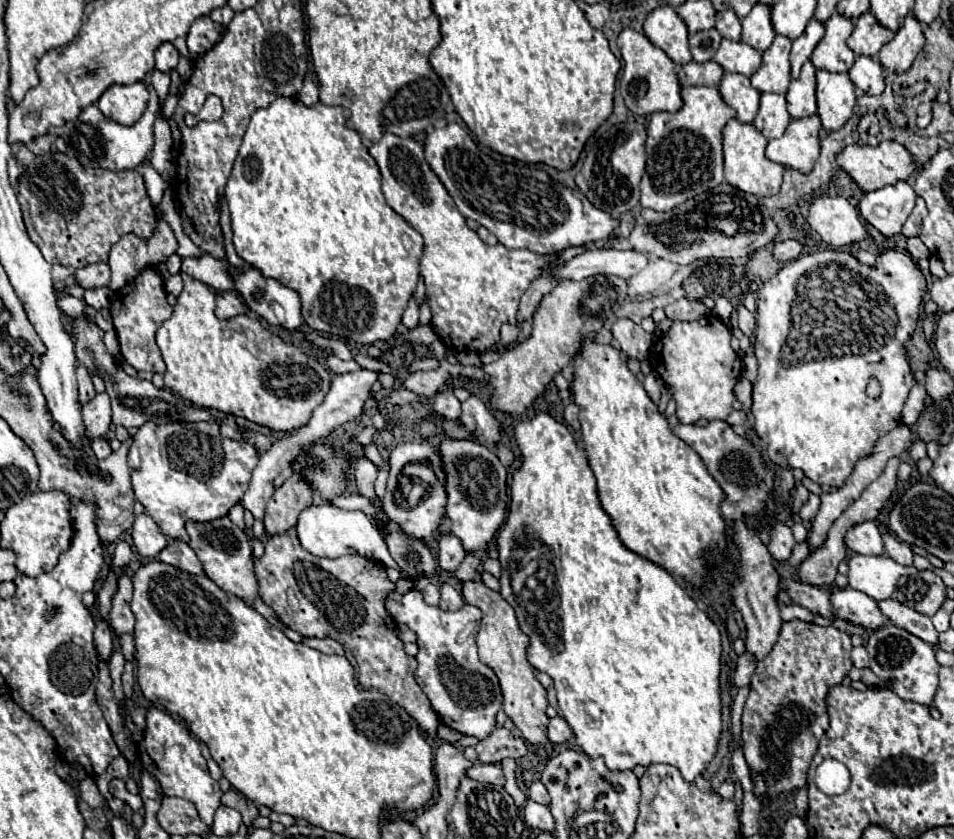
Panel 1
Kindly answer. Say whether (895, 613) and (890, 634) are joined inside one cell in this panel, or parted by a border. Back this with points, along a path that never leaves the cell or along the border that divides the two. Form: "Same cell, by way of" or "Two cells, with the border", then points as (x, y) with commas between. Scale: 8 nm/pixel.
Two cells, with the border (889, 622), (936, 647)

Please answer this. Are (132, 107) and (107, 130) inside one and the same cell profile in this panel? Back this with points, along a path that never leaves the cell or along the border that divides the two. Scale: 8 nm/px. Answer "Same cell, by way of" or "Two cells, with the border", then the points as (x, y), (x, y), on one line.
Two cells, with the border (96, 104), (98, 109), (108, 119), (116, 121), (120, 125), (134, 125), (146, 112), (149, 101), (147, 84)

